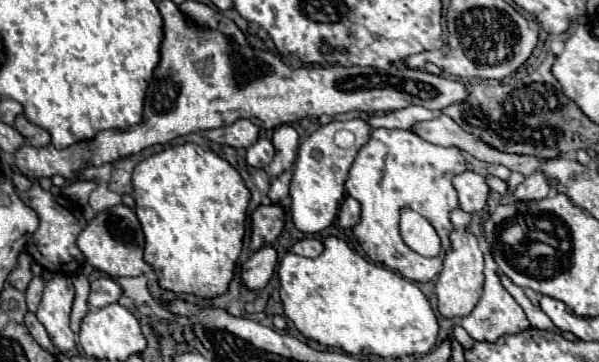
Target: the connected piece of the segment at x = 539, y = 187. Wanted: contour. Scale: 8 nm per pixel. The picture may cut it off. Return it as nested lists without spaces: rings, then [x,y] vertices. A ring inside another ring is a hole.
[[[535,171],[533,175],[525,177],[525,181],[515,189],[515,197],[523,199],[523,201],[531,201],[531,199],[541,199],[547,197],[553,191],[551,183],[547,181],[543,171]]]

